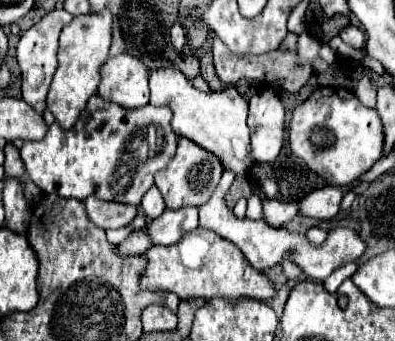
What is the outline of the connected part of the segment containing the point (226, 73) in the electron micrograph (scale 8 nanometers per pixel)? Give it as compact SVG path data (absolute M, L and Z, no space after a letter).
M287 34L287 38L283 40L281 48L267 52L267 54L259 54L259 56L235 56L217 36L213 38L213 58L215 58L215 70L219 74L219 78L225 84L235 84L239 78L253 78L259 82L267 82L267 84L275 84L281 82L281 88L289 90L289 92L297 92L301 86L305 86L305 82L309 80L309 76L313 74L313 66L307 62L299 64L299 56L297 56L297 36L295 34Z

